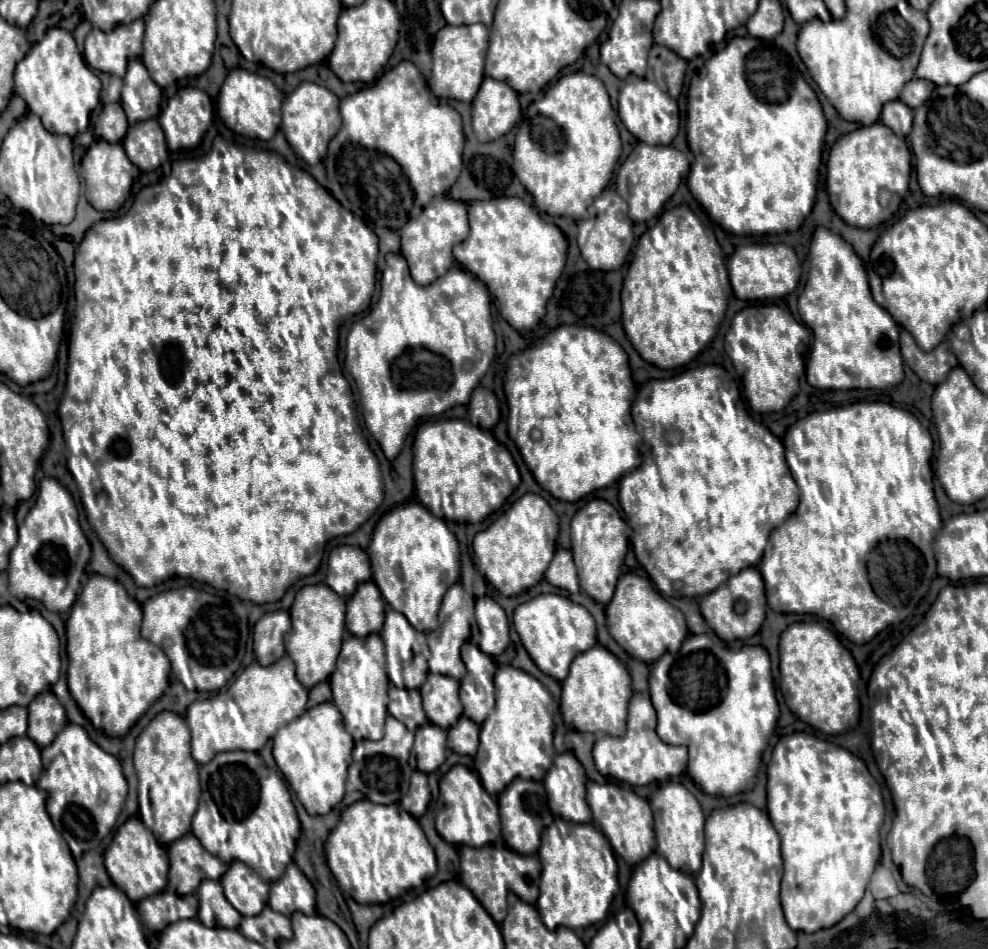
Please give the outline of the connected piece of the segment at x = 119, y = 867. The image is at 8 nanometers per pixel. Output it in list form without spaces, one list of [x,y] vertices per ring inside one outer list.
[[[130,817],[118,827],[110,847],[104,853],[104,865],[114,885],[122,889],[132,903],[162,891],[168,883],[168,853],[162,845],[158,845],[150,829],[146,829],[138,817]]]

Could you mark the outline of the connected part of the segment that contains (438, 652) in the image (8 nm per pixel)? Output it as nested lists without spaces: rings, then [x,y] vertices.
[[[456,583],[454,587],[450,587],[450,591],[444,595],[444,601],[442,601],[442,609],[440,609],[440,625],[436,631],[430,631],[428,633],[428,647],[432,657],[428,659],[429,670],[432,673],[440,673],[440,675],[448,675],[448,677],[454,677],[454,679],[462,679],[466,675],[466,667],[460,659],[460,647],[464,645],[464,641],[468,641],[470,637],[470,607],[464,599],[464,589],[460,583]]]

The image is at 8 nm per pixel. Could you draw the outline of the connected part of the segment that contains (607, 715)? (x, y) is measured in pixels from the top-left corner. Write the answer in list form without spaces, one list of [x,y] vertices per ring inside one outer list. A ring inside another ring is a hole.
[[[594,645],[592,649],[574,657],[570,675],[562,681],[562,703],[560,711],[564,723],[582,733],[606,733],[622,735],[626,731],[628,701],[632,697],[632,679],[624,663],[612,655],[606,647]]]

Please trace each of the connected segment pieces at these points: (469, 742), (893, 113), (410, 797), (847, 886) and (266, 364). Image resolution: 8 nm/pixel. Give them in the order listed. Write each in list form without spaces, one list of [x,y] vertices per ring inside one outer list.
[[[460,717],[458,723],[448,729],[448,747],[460,755],[474,757],[478,751],[478,733],[480,727],[472,719]]]
[[[890,101],[882,109],[880,121],[886,123],[886,127],[890,127],[898,137],[906,137],[912,127],[912,109],[902,101]]]
[[[416,771],[412,775],[412,783],[410,783],[410,791],[402,797],[400,805],[404,811],[408,811],[410,815],[414,817],[422,817],[426,807],[428,807],[428,801],[430,801],[430,789],[428,789],[428,781],[426,781],[426,775]]]
[[[792,733],[782,737],[772,751],[766,789],[768,815],[782,839],[784,875],[780,903],[784,917],[794,931],[814,933],[832,927],[864,897],[870,875],[880,859],[880,825],[885,817],[880,787],[868,773],[864,761],[854,757],[850,751],[818,739],[816,735]]]
[[[221,136],[215,138],[211,150],[204,156],[173,162],[171,173],[158,183],[144,187],[136,195],[130,211],[124,217],[100,221],[84,235],[84,239],[82,239],[78,251],[76,251],[76,257],[74,257],[74,293],[76,300],[74,319],[76,321],[72,321],[69,332],[67,379],[64,397],[60,403],[58,413],[62,430],[64,430],[63,435],[68,454],[67,467],[77,483],[81,502],[85,507],[86,515],[88,515],[87,519],[104,547],[106,547],[106,551],[110,553],[110,557],[136,579],[134,583],[138,587],[154,587],[154,585],[162,583],[168,577],[190,577],[190,579],[208,583],[214,589],[228,591],[228,593],[232,593],[232,595],[236,595],[244,601],[252,601],[252,603],[278,601],[286,593],[286,587],[290,587],[300,577],[312,575],[320,567],[324,545],[330,539],[354,533],[358,529],[358,525],[366,523],[370,519],[370,515],[380,507],[380,503],[384,499],[384,483],[382,483],[380,467],[378,467],[378,461],[376,461],[374,453],[370,451],[370,447],[368,447],[368,443],[362,435],[362,429],[354,413],[354,399],[352,399],[350,385],[348,385],[346,377],[340,371],[340,365],[338,365],[338,359],[336,359],[338,327],[340,327],[343,318],[347,318],[353,313],[352,310],[348,309],[353,308],[355,314],[358,314],[368,311],[370,308],[374,285],[376,285],[376,257],[378,257],[378,237],[374,235],[374,231],[367,225],[366,221],[340,205],[334,196],[328,193],[310,173],[300,171],[298,167],[290,165],[284,157],[276,153],[244,147],[227,141]]]

